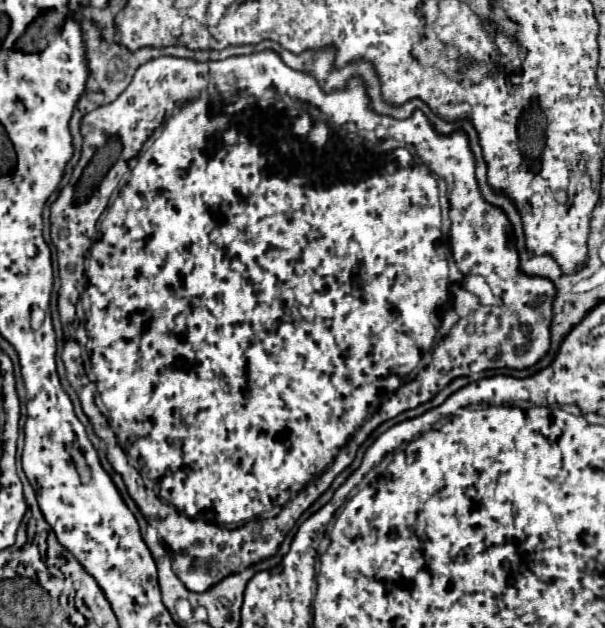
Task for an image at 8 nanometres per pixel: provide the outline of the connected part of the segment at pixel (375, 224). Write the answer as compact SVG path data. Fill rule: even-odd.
M265 50L265 52L257 52L257 54L249 54L249 56L235 56L235 58L227 58L227 60L219 60L219 62L195 62L195 60L185 60L185 58L171 58L171 56L163 56L163 58L155 58L155 60L151 60L151 62L147 62L147 64L143 64L143 66L139 66L139 70L135 72L135 76L133 76L133 82L127 86L127 90L115 100L115 102L111 102L111 104L105 104L105 106L99 106L99 108L95 108L93 112L89 112L89 114L85 114L83 118L81 118L81 134L83 134L83 150L81 150L81 158L79 158L79 162L77 162L77 166L73 168L73 176L71 176L71 182L61 190L61 194L59 194L58 198L55 202L51 205L50 208L50 222L51 222L51 242L55 244L55 248L57 248L57 256L59 256L59 278L61 278L61 288L59 288L59 314L61 314L61 322L67 326L67 324L71 324L73 320L75 320L75 304L77 304L77 300L81 298L81 304L83 304L83 312L85 312L85 318L83 318L83 326L85 326L85 330L87 330L87 338L89 338L89 342L87 342L87 352L89 352L89 360L91 360L91 370L93 370L93 374L95 374L95 382L87 376L87 370L85 370L85 362L83 362L83 350L81 350L81 346L79 346L79 342L77 340L73 340L73 338L69 338L67 342L65 342L65 348L63 348L63 362L65 362L65 368L67 368L67 380L71 382L71 386L75 388L75 392L79 394L79 400L81 400L81 406L83 406L83 412L87 414L87 418L89 418L89 422L93 424L93 430L95 430L95 434L99 436L99 438L103 438L109 446L109 450L107 450L107 460L111 462L111 466L113 466L113 470L117 472L117 474L121 474L121 478L123 478L123 482L125 482L125 486L127 486L127 492L129 492L129 496L135 500L135 504L139 506L139 510L141 510L141 514L145 516L145 520L151 524L151 526L155 526L157 528L157 534L159 534L159 540L163 542L163 546L167 548L167 550L171 550L169 552L169 556L171 556L171 562L173 562L173 572L179 576L179 580L191 590L191 592L205 592L205 590L209 590L211 586L215 586L217 582L221 582L225 576L229 576L229 574L237 574L237 572L241 572L241 570L245 570L247 566L251 566L251 564L255 564L255 562L259 562L259 560L263 560L263 558L269 558L269 556L273 556L275 552L277 552L277 548L279 548L279 544L283 542L283 538L285 538L285 534L293 528L293 524L297 522L297 518L315 502L315 498L317 496L321 496L327 488L329 488L329 484L333 482L333 478L341 472L341 470L345 470L351 462L353 462L353 458L355 458L355 452L357 452L357 448L359 448L359 444L381 424L381 422L385 422L385 420L389 420L389 418L393 418L393 416L397 416L397 414L401 414L403 410L409 410L409 408L415 408L417 404L421 404L421 402L427 402L427 400L431 400L437 392L441 392L453 378L459 378L459 376L471 376L471 374L477 374L477 372L483 372L483 370L489 370L489 368L515 368L515 370L521 370L521 368L527 368L527 366L533 366L539 358L543 358L545 354L547 354L547 350L549 350L549 324L551 324L551 302L553 302L553 298L555 298L555 288L551 286L551 282L547 282L545 278L527 278L525 274L519 274L519 268L505 268L503 270L503 274L505 276L497 276L497 274L501 274L501 270L497 272L493 272L493 294L501 300L501 304L497 304L497 306L493 306L493 310L497 310L497 312L493 312L493 328L487 328L487 320L489 320L489 306L483 306L483 304L479 304L479 300L475 298L475 296L453 296L453 302L455 302L455 312L459 314L459 320L457 320L457 324L453 326L453 330L447 334L447 336L443 336L443 340L439 340L437 344L435 344L435 348L433 348L433 354L431 354L431 362L427 364L427 366L423 366L413 378L405 378L415 366L417 366L417 362L421 360L421 356L431 348L431 344L433 344L433 340L435 340L435 332L437 332L437 328L439 328L439 320L441 320L441 310L443 310L443 306L445 306L445 302L449 300L449 280L447 280L447 272L449 272L449 268L447 268L447 256L445 256L445 242L443 242L443 234L441 234L441 210L439 210L439 190L437 190L437 182L433 180L433 174L437 174L441 180L445 180L447 182L447 198L449 198L449 220L451 220L451 228L449 228L449 232L447 232L447 236L449 236L449 244L451 244L451 254L453 254L453 250L455 250L455 262L491 262L491 270L493 270L493 262L495 262L495 208L491 206L491 204L485 204L485 200L481 198L481 194L479 194L479 186L476 179L476 164L475 160L473 160L473 154L471 154L471 150L469 150L469 140L467 140L467 136L463 134L463 132L455 132L455 134L449 134L449 136L439 136L435 130L433 130L433 126L427 122L427 118L421 114L421 112L415 112L413 114L413 118L409 118L407 122L403 122L403 120L395 120L395 118L391 118L391 116L381 116L381 114L375 114L375 112L371 112L369 110L369 98L367 98L367 92L365 92L365 86L363 86L363 82L359 80L359 78L353 78L349 84L347 84L347 88L345 90L341 90L341 92L331 92L331 94L325 94L321 88L319 88L319 84L315 82L315 78L311 76L311 74L303 74L303 72L295 72L295 70L291 70L287 64L283 64L281 62L281 58L275 54L275 52L269 52L269 50ZM227 88L229 90L247 90L247 94L245 92L235 92L235 96L233 98L229 98L229 100L223 100L221 96L215 96L215 98L207 98L207 96L199 96L199 92L201 90L207 90L207 92L211 92L211 94L219 94L219 92L227 92ZM267 88L275 88L279 94L285 94L285 96L289 96L289 98L273 98L273 96L265 96L265 98L259 98L261 96L261 92L265 92ZM179 100L191 100L191 102L187 102L187 106L185 108L181 108L177 114L173 114L167 122L165 122L165 116L169 116L171 112L173 112L173 108L175 108L175 104L179 102ZM291 100L295 100L295 102L299 101L301 103L308 102L310 103L310 107L318 108L319 111L324 115L326 115L329 118L331 118L331 122L335 124L335 128L331 126L331 124L327 124L327 128L329 128L329 140L327 140L327 144L323 146L323 148L319 148L319 146L315 146L313 142L311 142L311 132L309 132L309 128L311 128L311 122L315 120L313 116L311 116L311 108L303 108L303 106L295 106L295 102L291 102ZM165 122L165 126L163 126L163 130L161 130L161 136L151 144L151 148L147 150L147 152L143 152L141 154L141 158L139 158L139 162L137 162L137 166L135 168L129 168L129 162L125 162L123 158L125 156L137 156L139 152L141 152L141 148L143 148L143 144L145 144L145 140L161 126ZM355 128L363 128L363 130L376 130L377 134L377 128L379 128L379 139L387 138L387 136L391 136L391 138L397 138L399 142L403 142L403 144L411 144L411 146L415 146L415 150L419 148L419 157L417 155L411 154L409 150L405 150L405 148L399 148L399 150L395 150L395 152L391 152L391 154L385 154L385 156L381 156L381 152L383 152L383 146L385 144L381 144L373 134L369 134L367 138L361 138L359 136L359 130ZM81 178L85 178L87 180L87 184L81 188L81 194L75 194L75 184L79 186L79 182L77 180L81 180ZM109 180L109 184L115 184L115 180L119 180L119 182L123 182L125 180L125 184L117 190L117 184L115 184L115 190L111 192L109 190L109 186L105 184ZM113 194L117 194L115 196L115 200L113 200L113 204L109 206L109 198L113 196ZM469 324L473 324L475 326L475 332L473 334L467 334L467 326ZM97 394L101 396L101 400L103 400L103 404L105 404L105 408L107 408L107 412L109 412L109 418L105 418L105 414L97 408ZM231 522L243 522L245 524L245 528L227 528L225 524L231 524Z

